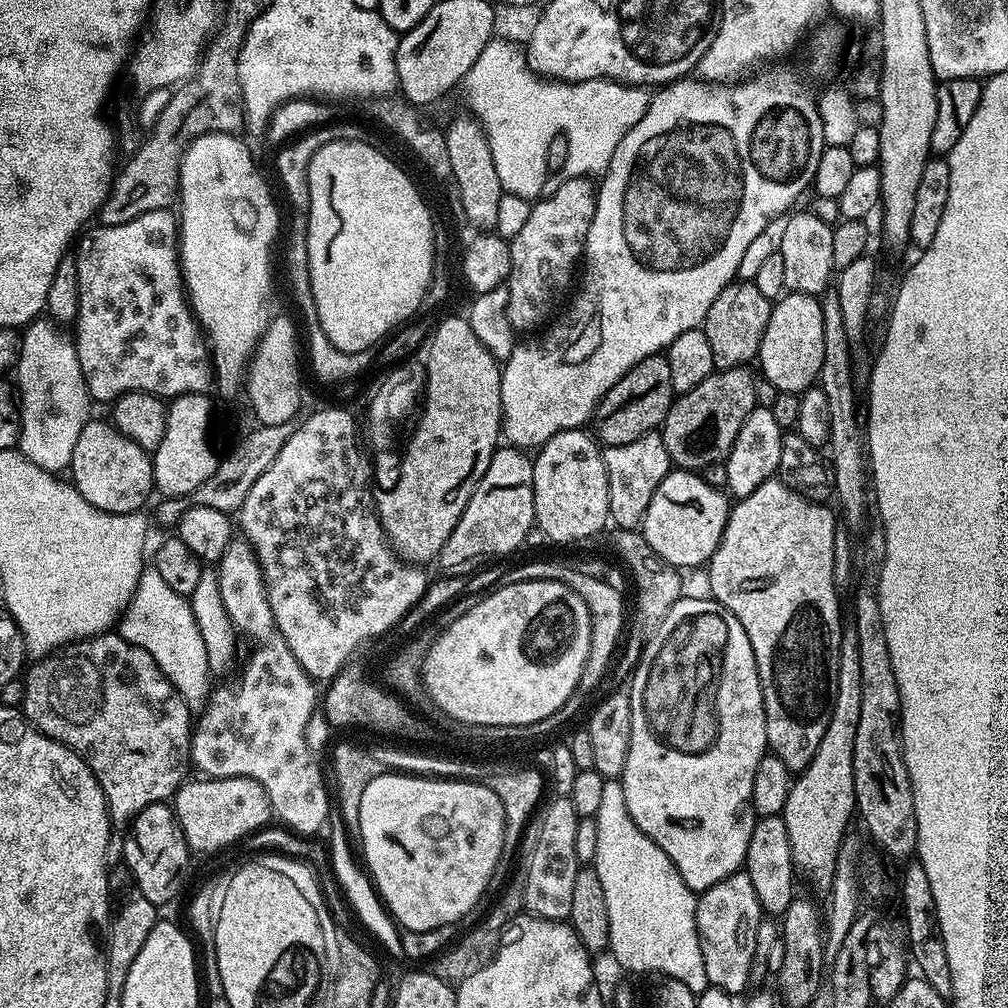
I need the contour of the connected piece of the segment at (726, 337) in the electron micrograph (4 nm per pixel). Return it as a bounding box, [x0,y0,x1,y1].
[702,279,773,369]

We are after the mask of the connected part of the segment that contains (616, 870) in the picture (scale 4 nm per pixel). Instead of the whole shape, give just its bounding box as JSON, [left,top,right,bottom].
[594,779,710,992]

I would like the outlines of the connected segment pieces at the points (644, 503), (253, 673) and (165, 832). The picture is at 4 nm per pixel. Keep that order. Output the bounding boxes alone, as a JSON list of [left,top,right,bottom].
[[603,431,673,529],[191,538,330,834],[124,803,190,906]]

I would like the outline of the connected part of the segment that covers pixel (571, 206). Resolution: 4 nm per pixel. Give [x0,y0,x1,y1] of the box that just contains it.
[506,176,598,334]

